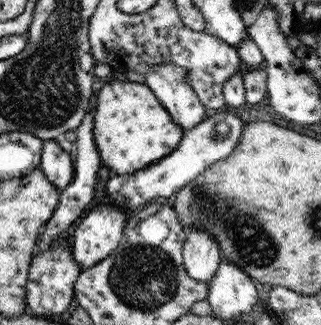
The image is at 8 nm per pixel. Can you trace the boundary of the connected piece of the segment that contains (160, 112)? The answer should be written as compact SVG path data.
M126 81L100 85L94 98L94 140L104 167L112 174L132 174L171 155L185 134L147 84Z

